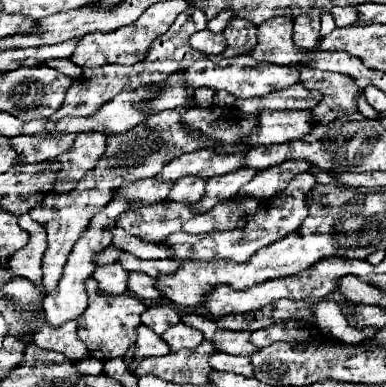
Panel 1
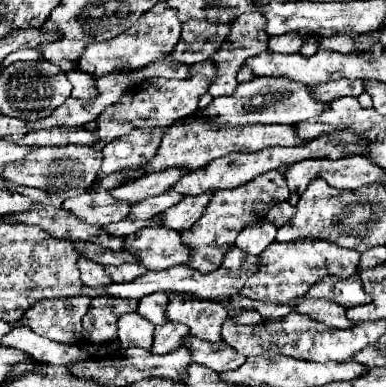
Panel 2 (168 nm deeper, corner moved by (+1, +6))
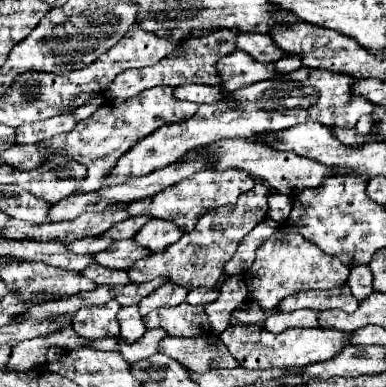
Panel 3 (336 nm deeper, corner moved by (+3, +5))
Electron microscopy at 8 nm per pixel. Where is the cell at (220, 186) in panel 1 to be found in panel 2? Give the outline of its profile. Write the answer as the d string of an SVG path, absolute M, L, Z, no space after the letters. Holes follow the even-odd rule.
M187 197L187 199L181 199L177 205L163 211L159 215L159 221L161 221L163 227L173 229L173 231L191 229L191 225L195 225L197 219L201 217L201 213L203 213L209 199L211 197Z

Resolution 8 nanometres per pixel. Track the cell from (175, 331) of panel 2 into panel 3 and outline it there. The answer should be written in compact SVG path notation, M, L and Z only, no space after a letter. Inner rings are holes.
M147 330L143 338L139 338L131 346L119 338L119 350L127 362L139 362L141 358L151 358L153 354L157 354L159 352L157 346L163 338L165 338L165 330Z

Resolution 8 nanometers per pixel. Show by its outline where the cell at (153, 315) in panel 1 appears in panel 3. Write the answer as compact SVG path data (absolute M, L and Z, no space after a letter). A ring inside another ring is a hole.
M167 282L139 302L139 312L141 312L141 316L145 316L151 310L161 308L161 306L177 306L177 304L185 302L185 298L187 298L187 290L183 286Z

